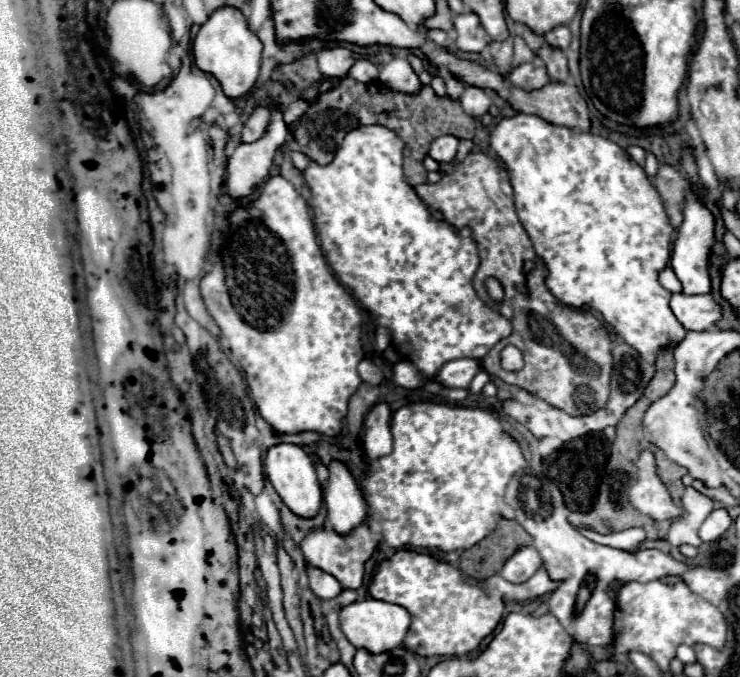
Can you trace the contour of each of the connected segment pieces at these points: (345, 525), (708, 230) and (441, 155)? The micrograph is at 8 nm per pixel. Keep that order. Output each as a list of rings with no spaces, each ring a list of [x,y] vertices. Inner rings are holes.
[[[332,461],[328,471],[330,479],[324,489],[328,525],[338,535],[348,535],[352,527],[358,527],[364,521],[364,497],[344,463]]]
[[[696,189],[690,191],[686,203],[684,203],[684,221],[678,227],[678,237],[672,247],[670,255],[670,267],[676,273],[676,277],[682,283],[684,295],[700,295],[710,291],[710,277],[708,277],[708,253],[714,243],[714,217],[712,213],[698,203]]]
[[[446,135],[446,137],[438,137],[432,145],[430,145],[430,157],[436,159],[438,163],[444,163],[444,161],[452,161],[454,155],[456,155],[456,149],[458,149],[458,139],[452,137],[452,135]]]

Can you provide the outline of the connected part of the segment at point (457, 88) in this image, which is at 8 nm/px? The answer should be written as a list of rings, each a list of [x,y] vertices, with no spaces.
[[[446,75],[444,81],[446,81],[446,93],[448,93],[448,97],[458,101],[460,95],[462,95],[462,91],[464,91],[464,83],[460,83],[460,81],[458,81],[456,77],[452,77],[452,75]]]

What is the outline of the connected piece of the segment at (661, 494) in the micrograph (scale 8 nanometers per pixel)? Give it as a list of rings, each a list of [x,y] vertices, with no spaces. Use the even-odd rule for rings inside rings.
[[[644,451],[640,459],[636,461],[638,479],[630,487],[630,503],[644,515],[652,519],[674,519],[682,513],[680,507],[676,507],[664,487],[664,483],[656,475],[654,455],[650,451]]]

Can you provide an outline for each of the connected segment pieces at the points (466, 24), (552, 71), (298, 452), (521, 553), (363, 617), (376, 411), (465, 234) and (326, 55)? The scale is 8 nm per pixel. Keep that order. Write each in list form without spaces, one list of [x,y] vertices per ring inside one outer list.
[[[462,13],[454,17],[454,29],[458,33],[456,49],[466,53],[480,53],[486,45],[486,31],[480,25],[480,19],[474,13]]]
[[[544,45],[544,47],[540,47],[540,49],[536,51],[536,55],[544,61],[544,65],[546,65],[546,71],[548,71],[550,79],[560,81],[560,83],[564,83],[564,81],[568,79],[568,65],[566,65],[566,57],[564,57],[564,53],[562,53],[560,49],[554,49],[554,47]]]
[[[282,443],[282,445],[274,445],[268,453],[266,453],[266,475],[270,479],[270,483],[274,485],[274,489],[278,491],[280,499],[284,501],[284,505],[298,517],[316,517],[322,505],[322,487],[316,479],[316,469],[312,459],[304,453],[302,447],[298,445],[290,445],[290,443]]]
[[[528,545],[528,547],[520,547],[502,567],[500,575],[510,581],[510,583],[524,583],[528,581],[542,565],[542,559],[538,555],[538,551]]]
[[[364,599],[364,601],[356,601],[340,611],[340,629],[344,631],[346,639],[356,649],[366,649],[366,651],[372,651],[374,655],[392,651],[392,647],[400,647],[406,637],[408,627],[410,627],[408,611],[400,605],[392,605],[386,601]]]
[[[376,405],[364,419],[364,451],[368,459],[378,459],[392,451],[392,433],[390,433],[390,409],[386,405]]]
[[[356,127],[346,133],[332,163],[322,167],[312,161],[304,171],[304,177],[312,191],[310,207],[314,209],[318,239],[322,229],[320,245],[328,257],[328,265],[340,283],[352,289],[350,293],[364,305],[372,321],[390,329],[400,357],[412,361],[426,377],[434,377],[446,361],[460,357],[480,361],[500,339],[512,333],[512,325],[504,315],[486,307],[472,287],[474,273],[480,265],[472,233],[468,229],[456,231],[446,221],[434,219],[426,209],[426,203],[404,181],[402,149],[404,141],[388,127]]]
[[[336,47],[336,49],[324,49],[318,51],[318,65],[320,65],[320,73],[324,77],[336,77],[336,79],[344,79],[350,71],[350,67],[354,65],[354,57],[348,49],[344,47]]]

